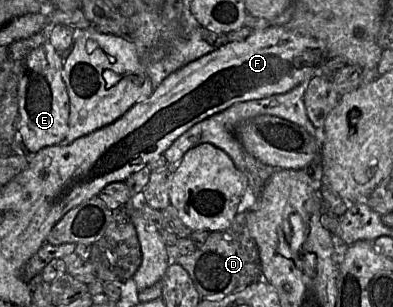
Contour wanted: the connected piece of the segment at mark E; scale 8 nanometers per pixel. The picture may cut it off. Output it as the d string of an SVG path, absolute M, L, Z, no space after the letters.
M49 41L34 48L20 60L17 85L18 134L27 150L33 154L44 147L60 144L68 133L70 103L62 70L60 52Z

